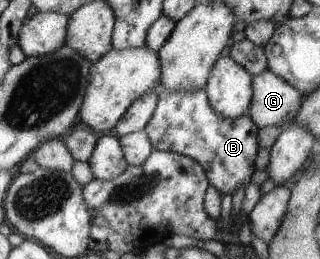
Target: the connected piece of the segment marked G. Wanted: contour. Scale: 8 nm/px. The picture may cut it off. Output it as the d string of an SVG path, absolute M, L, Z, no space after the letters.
M267 68L253 77L253 97L247 114L259 129L283 129L300 110L302 96L295 86Z

